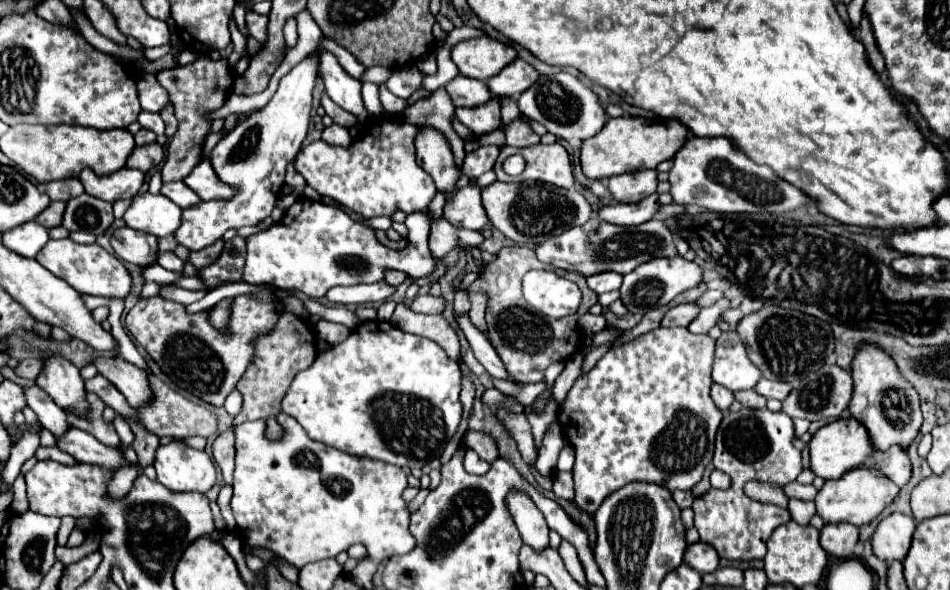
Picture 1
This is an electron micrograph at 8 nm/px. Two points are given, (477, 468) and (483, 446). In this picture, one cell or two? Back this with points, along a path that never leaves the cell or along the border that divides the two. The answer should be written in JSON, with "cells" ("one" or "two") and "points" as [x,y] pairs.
{"cells":"two","points":[[468,451],[474,452],[474,454],[479,455],[479,457],[483,459],[483,461],[487,461],[487,463],[491,464]]}

